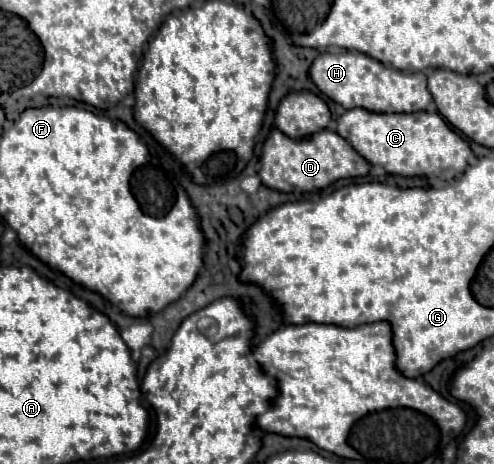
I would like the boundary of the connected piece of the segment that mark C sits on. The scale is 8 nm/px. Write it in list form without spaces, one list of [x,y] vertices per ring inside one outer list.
[[[349,109],[345,111],[337,121],[337,133],[351,143],[351,147],[371,165],[381,165],[387,173],[401,175],[401,177],[431,177],[437,175],[439,165],[439,177],[443,181],[451,181],[459,177],[465,167],[469,165],[471,149],[467,141],[463,141],[455,131],[449,129],[445,119],[439,113],[371,113],[365,109]]]

